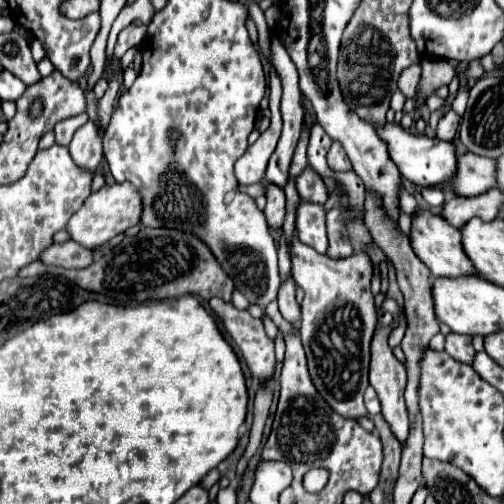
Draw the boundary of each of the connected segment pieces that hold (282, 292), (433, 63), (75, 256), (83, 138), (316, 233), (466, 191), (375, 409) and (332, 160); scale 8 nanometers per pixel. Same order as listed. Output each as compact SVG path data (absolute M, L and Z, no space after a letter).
M287 278L281 288L279 288L279 298L277 298L277 304L279 304L279 310L283 314L285 320L289 320L291 324L293 322L299 322L301 318L301 308L295 300L295 290L297 290L297 284L293 278Z
M423 60L423 74L419 80L419 100L417 104L425 104L425 100L433 94L435 88L449 84L455 76L455 68L445 60Z
M69 240L49 246L49 250L41 256L41 262L61 268L87 268L93 262L93 250Z
M87 120L87 124L83 124L75 132L75 136L69 144L69 150L71 150L73 160L81 168L95 170L101 164L101 160L103 160L103 136L93 120Z
M301 202L297 208L297 232L303 244L315 248L319 254L327 252L327 230L325 230L325 208L321 204Z
M461 154L453 176L455 196L477 196L493 188L493 162L493 158L481 158L477 154Z
M371 386L365 390L365 408L367 408L369 416L375 416L375 414L379 414L379 410L381 410L381 406L379 406L379 400L377 400L377 394L375 394L375 390L373 390Z
M333 142L333 146L329 148L329 154L327 154L327 164L333 168L333 170L351 170L351 162L343 150L343 146L339 142Z

